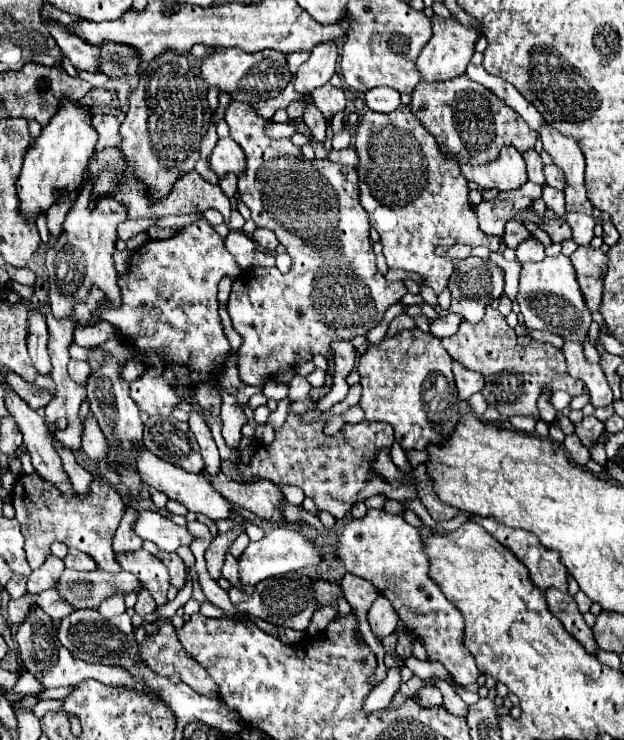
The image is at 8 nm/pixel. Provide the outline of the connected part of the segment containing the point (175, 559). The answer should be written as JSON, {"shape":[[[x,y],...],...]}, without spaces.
{"shape":[[[144,542],[144,548],[164,562],[164,566],[168,568],[168,574],[170,574],[170,584],[174,588],[182,590],[184,584],[186,584],[186,568],[184,568],[182,558],[176,552],[162,552],[162,550],[158,550],[152,542]]]}

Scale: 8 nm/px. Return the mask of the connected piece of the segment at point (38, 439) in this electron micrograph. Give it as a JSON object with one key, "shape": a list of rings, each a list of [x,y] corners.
{"shape":[[[6,380],[2,382],[2,388],[4,388],[4,406],[24,436],[24,446],[32,456],[36,472],[42,478],[54,482],[54,486],[58,486],[58,490],[62,490],[64,494],[72,494],[70,478],[66,476],[60,456],[52,446],[52,434],[48,432],[44,418],[40,418],[36,410],[30,410],[30,406],[10,388]]]}

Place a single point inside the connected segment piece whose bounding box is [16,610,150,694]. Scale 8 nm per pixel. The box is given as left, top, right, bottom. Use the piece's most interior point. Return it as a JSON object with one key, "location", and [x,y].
{"location":[42,655]}

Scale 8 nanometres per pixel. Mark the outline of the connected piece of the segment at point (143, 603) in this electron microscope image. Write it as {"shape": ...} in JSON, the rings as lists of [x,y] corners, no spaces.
{"shape":[[[144,588],[142,594],[138,594],[138,602],[136,602],[134,608],[136,608],[138,614],[150,614],[150,612],[156,610],[156,600],[154,600],[152,594]]]}

